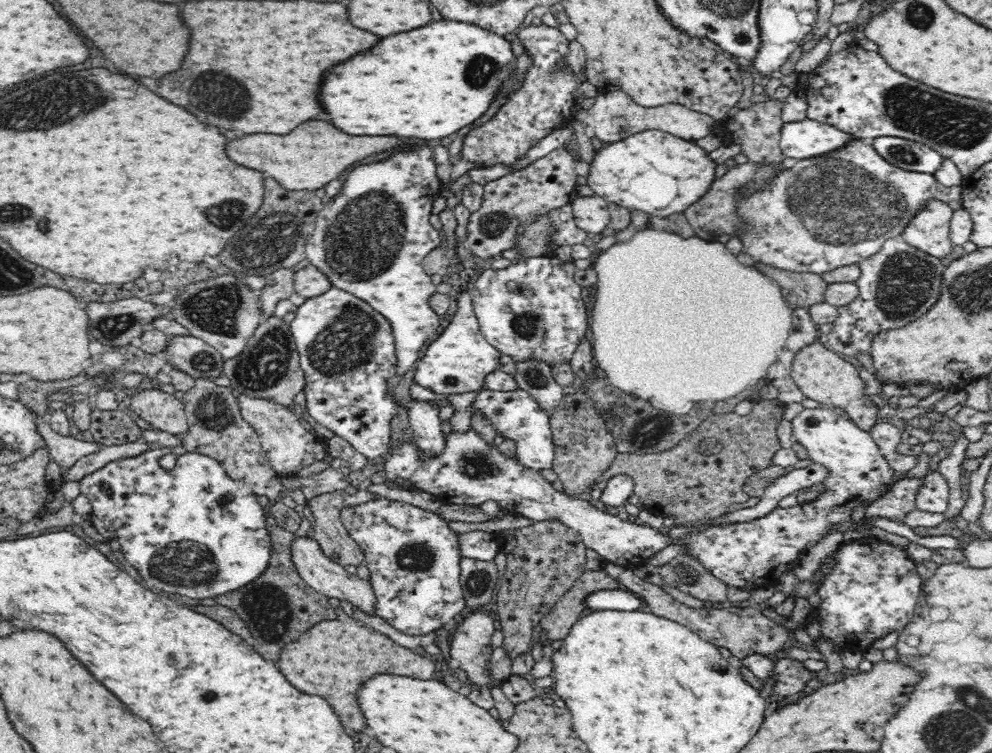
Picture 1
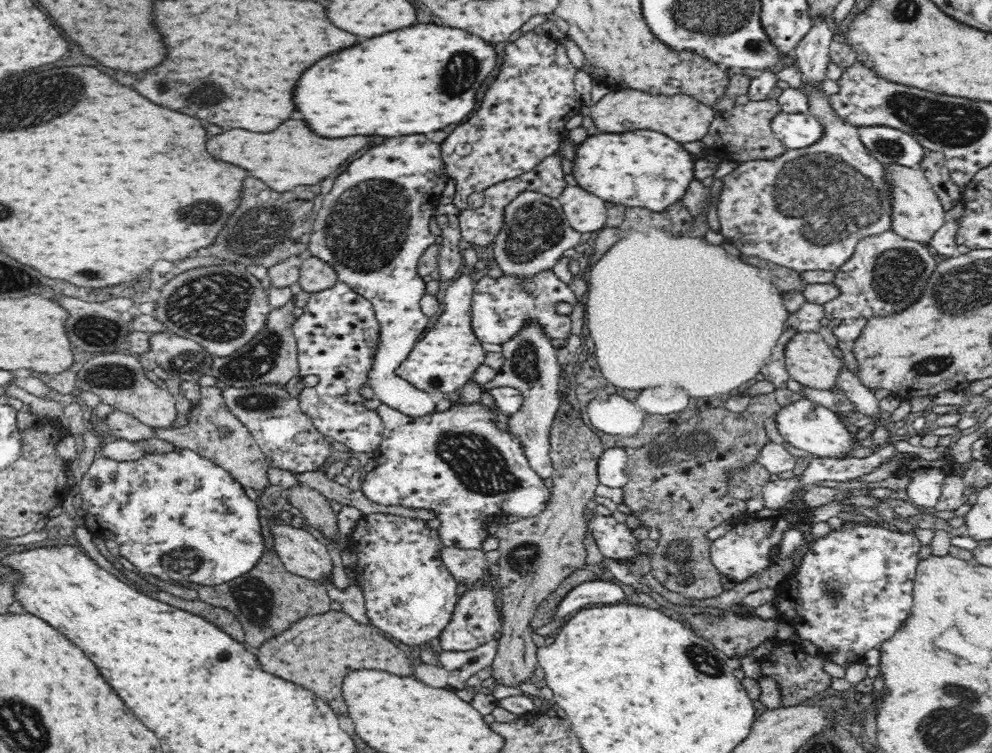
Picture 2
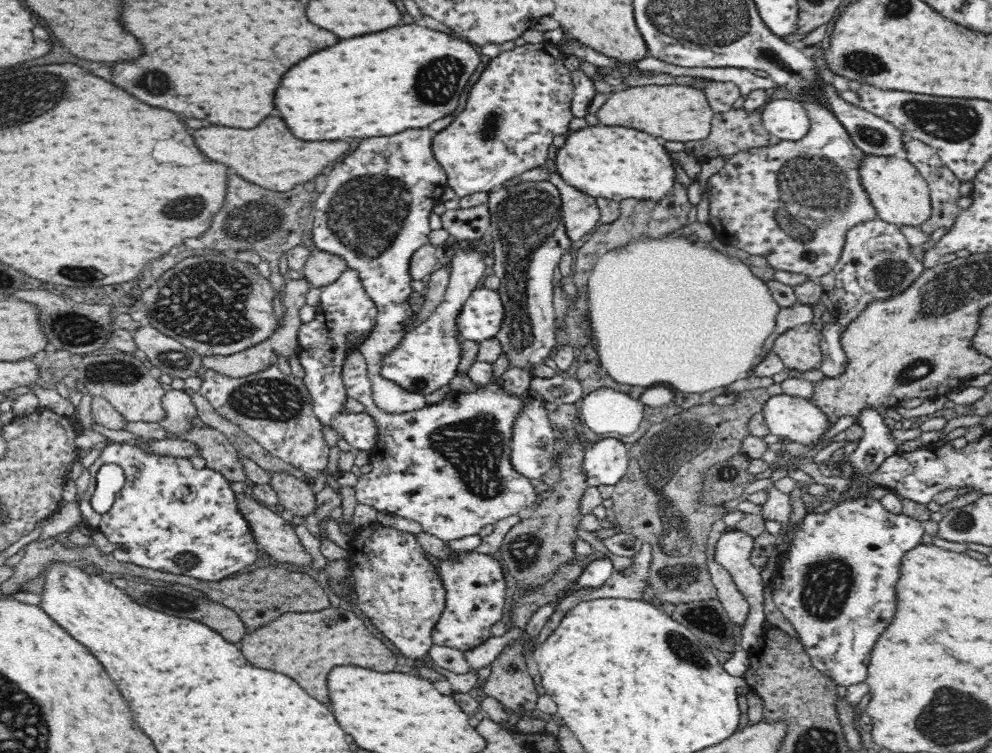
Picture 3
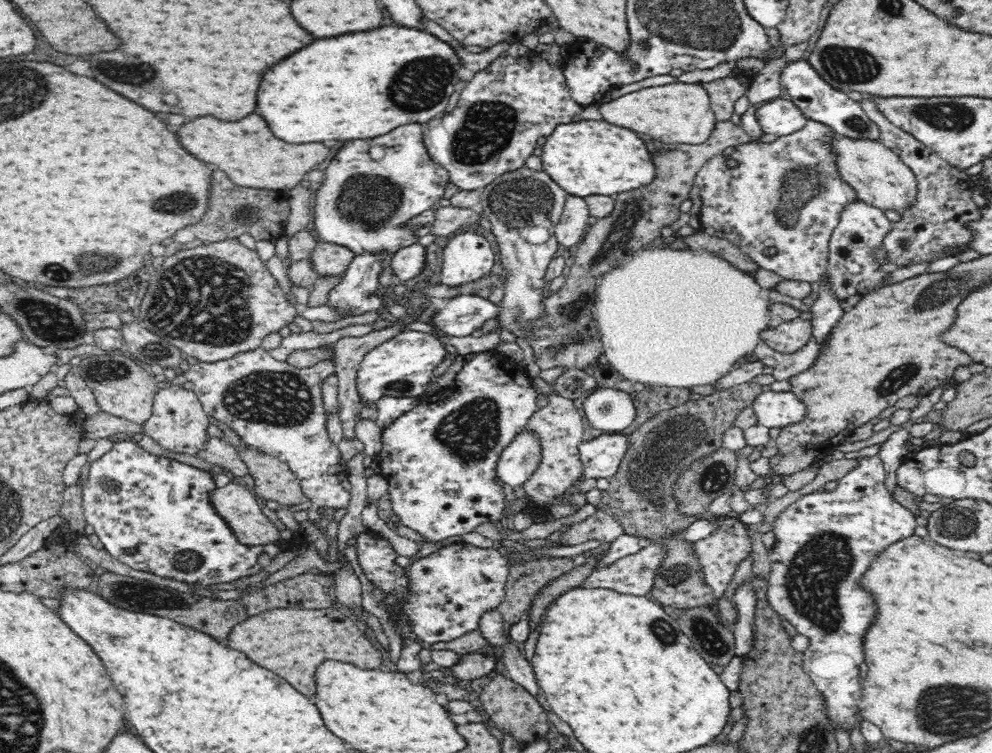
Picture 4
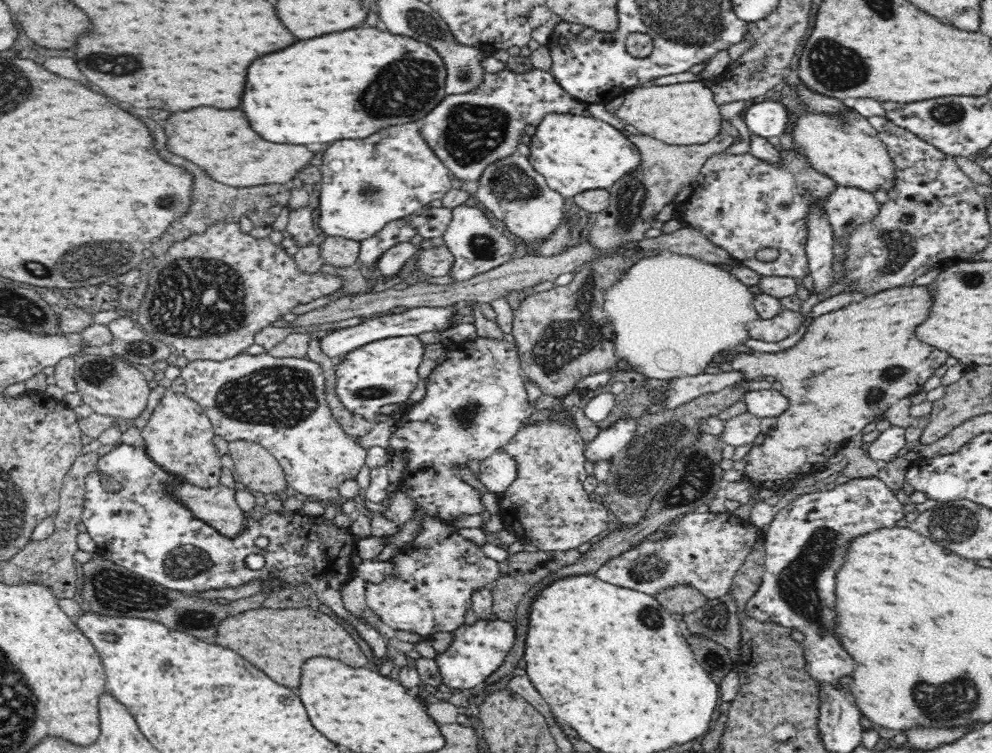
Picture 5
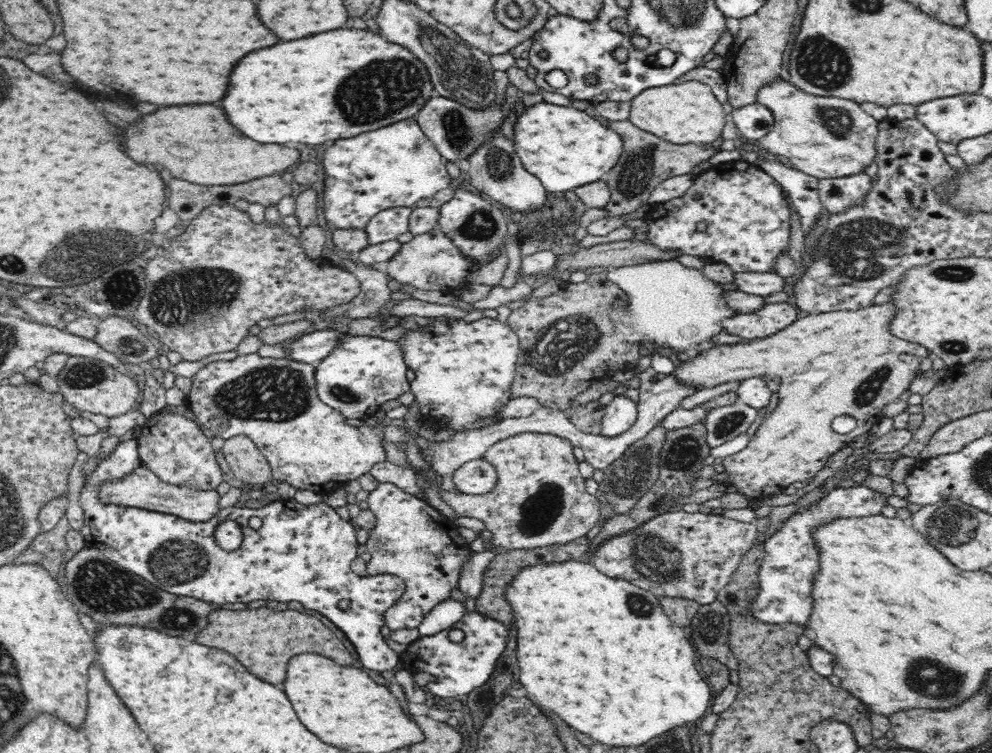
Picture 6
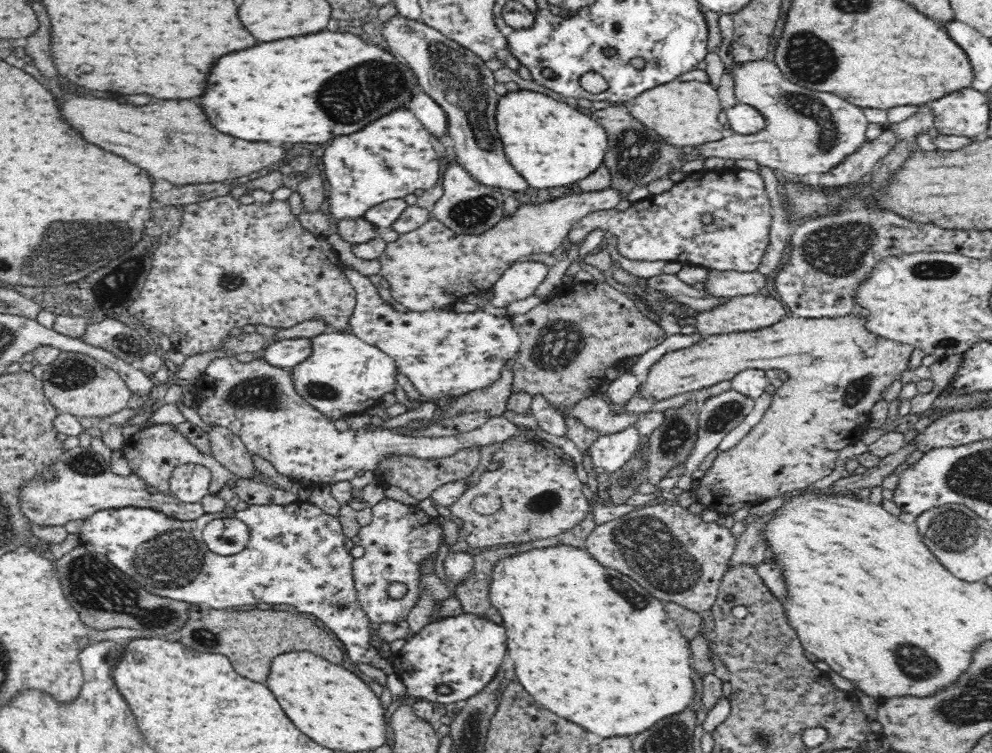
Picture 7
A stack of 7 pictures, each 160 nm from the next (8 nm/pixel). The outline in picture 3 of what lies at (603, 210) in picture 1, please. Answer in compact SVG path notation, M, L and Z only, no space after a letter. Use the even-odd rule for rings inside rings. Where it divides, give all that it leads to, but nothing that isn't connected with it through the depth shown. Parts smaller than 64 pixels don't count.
M556 172L550 174L549 180L559 190L566 234L571 242L580 240L598 224L600 209L596 199L570 186Z

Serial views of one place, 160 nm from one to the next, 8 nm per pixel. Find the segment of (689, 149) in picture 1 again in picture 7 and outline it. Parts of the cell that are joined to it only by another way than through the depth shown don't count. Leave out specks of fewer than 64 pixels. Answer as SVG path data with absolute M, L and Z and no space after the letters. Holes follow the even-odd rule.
M518 89L517 91L511 92L508 91L507 94L499 97L495 117L498 135L500 136L500 141L502 141L506 156L508 156L508 161L510 161L510 165L518 171L518 174L524 177L524 180L526 180L529 186L534 188L556 188L556 186L574 184L574 182L578 182L578 180L586 179L586 176L590 176L592 172L595 172L600 168L600 164L604 163L606 152L608 152L608 135L606 135L606 129L601 124L598 124L592 116L584 115L582 112L578 111L577 108L555 100L549 95L525 89Z

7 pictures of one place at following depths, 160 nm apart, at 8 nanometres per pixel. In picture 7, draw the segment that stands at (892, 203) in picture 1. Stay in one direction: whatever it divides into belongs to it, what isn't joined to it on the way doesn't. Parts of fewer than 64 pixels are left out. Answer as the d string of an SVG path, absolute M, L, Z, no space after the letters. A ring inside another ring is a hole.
M703 169L687 174L684 180L677 182L668 192L650 195L644 200L620 212L609 209L597 211L580 219L567 234L567 246L580 242L582 244L587 234L600 228L610 232L617 240L618 252L628 260L664 260L664 262L681 262L682 265L695 265L706 269L734 270L737 272L757 271L760 261L768 248L770 225L772 220L771 199L764 188L765 182L755 171L735 169L718 170L716 172ZM703 214L711 214L713 221L704 224L700 218Z

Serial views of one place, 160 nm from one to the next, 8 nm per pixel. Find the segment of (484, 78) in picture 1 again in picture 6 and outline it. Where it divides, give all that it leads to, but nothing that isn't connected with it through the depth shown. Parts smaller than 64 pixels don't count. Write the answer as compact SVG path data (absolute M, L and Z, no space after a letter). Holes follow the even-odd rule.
M342 28L342 30L330 30L330 32L322 32L316 36L308 36L302 40L290 40L290 42L280 42L276 46L270 48L262 48L258 52L250 52L250 56L242 58L242 62L238 64L238 68L234 68L234 72L230 74L230 88L226 90L226 96L222 100L222 110L226 112L230 124L234 124L240 132L244 132L248 138L258 140L262 144L270 142L270 144L324 144L326 140L338 140L338 138L352 138L358 136L362 132L368 130L378 130L383 126L388 126L404 119L414 118L417 112L427 103L427 100L435 96L430 75L424 63L414 56L407 48L401 44L394 44L386 40L384 36L373 33L370 30L350 30L350 28Z

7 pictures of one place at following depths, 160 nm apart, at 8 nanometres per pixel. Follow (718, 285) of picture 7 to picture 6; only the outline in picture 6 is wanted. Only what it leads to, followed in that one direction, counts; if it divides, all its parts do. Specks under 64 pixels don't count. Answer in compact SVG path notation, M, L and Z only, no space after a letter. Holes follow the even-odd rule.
M740 272L734 274L736 291L754 296L768 296L786 288L785 278L773 272Z

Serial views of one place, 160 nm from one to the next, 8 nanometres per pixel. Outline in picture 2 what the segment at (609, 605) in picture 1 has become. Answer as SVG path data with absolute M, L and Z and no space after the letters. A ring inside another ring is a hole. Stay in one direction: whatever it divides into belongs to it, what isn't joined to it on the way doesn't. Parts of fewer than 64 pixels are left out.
M600 578L595 581L583 582L572 588L555 608L554 621L578 613L590 606L626 603L627 599L622 588L612 581L603 581Z

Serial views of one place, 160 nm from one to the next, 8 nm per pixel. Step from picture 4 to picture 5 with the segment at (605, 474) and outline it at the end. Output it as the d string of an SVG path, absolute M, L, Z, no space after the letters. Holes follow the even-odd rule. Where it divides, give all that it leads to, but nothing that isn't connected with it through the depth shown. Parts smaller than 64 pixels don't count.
M622 417L608 428L601 430L590 442L586 442L584 456L593 464L599 460L611 460L620 452L633 438L638 426L637 420L632 417Z

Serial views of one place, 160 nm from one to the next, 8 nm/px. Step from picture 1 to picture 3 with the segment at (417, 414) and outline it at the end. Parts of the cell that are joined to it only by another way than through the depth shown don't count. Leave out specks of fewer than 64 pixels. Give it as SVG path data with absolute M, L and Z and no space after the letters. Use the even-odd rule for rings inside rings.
M414 128L414 130L406 130L406 132L400 132L396 136L380 136L380 138L368 138L368 140L360 140L358 148L346 156L346 160L334 164L334 168L330 170L328 174L328 184L321 194L314 195L314 222L312 229L312 240L314 241L316 248L320 251L330 252L334 255L338 255L344 259L347 263L348 268L352 268L354 271L359 273L359 279L362 280L362 285L366 289L366 293L370 296L370 299L376 303L377 308L377 318L375 326L370 334L370 336L358 347L359 351L363 354L366 361L368 377L370 377L370 382L372 383L372 396L373 401L380 410L389 414L403 414L404 412L412 412L424 408L428 405L424 395L416 394L414 392L408 392L404 390L399 384L392 382L391 380L386 380L382 378L381 375L381 360L389 355L390 351L393 351L402 340L402 337L406 334L404 322L411 319L416 308L413 308L408 303L408 298L412 292L412 287L410 283L412 282L412 277L410 277L410 257L425 244L428 244L428 234L430 234L430 227L428 223L428 218L430 218L430 213L432 209L441 201L442 195L444 194L444 189L448 187L447 175L443 170L443 167L435 160L435 156L432 151L432 132L428 128Z

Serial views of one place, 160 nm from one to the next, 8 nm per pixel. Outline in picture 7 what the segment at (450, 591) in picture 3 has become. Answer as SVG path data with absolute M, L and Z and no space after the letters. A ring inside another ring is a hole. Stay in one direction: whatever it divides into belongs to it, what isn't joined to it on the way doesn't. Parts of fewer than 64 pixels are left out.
M385 497L371 507L372 521L360 528L357 534L364 547L364 555L353 559L353 581L357 599L364 613L372 623L398 624L408 620L412 607L418 602L421 592L421 562L436 558L443 539L442 529L437 518L426 515L418 505L406 505ZM401 582L407 586L402 598L394 599L388 595L388 586Z

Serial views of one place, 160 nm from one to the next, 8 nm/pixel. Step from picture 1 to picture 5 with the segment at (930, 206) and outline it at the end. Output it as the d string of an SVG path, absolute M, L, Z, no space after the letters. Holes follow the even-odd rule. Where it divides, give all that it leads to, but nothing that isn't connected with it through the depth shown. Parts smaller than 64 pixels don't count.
M854 109L843 115L803 111L798 113L793 124L792 140L798 143L798 153L806 156L812 169L830 177L838 185L858 187L871 194L878 189L890 192L896 168L878 132L865 116Z

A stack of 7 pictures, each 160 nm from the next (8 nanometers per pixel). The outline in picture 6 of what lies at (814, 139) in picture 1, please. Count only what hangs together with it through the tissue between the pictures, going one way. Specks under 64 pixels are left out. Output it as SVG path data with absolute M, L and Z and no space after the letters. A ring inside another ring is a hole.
M756 101L740 108L733 108L730 119L740 130L742 137L750 140L760 140L768 135L774 126L774 117L769 108Z

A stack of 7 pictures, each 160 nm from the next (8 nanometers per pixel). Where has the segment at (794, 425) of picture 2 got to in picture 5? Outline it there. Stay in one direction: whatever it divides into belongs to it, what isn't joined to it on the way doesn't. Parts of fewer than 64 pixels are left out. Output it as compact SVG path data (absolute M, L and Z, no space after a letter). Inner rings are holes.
M776 389L752 390L746 392L743 401L748 413L759 418L782 416L788 408L788 399Z

